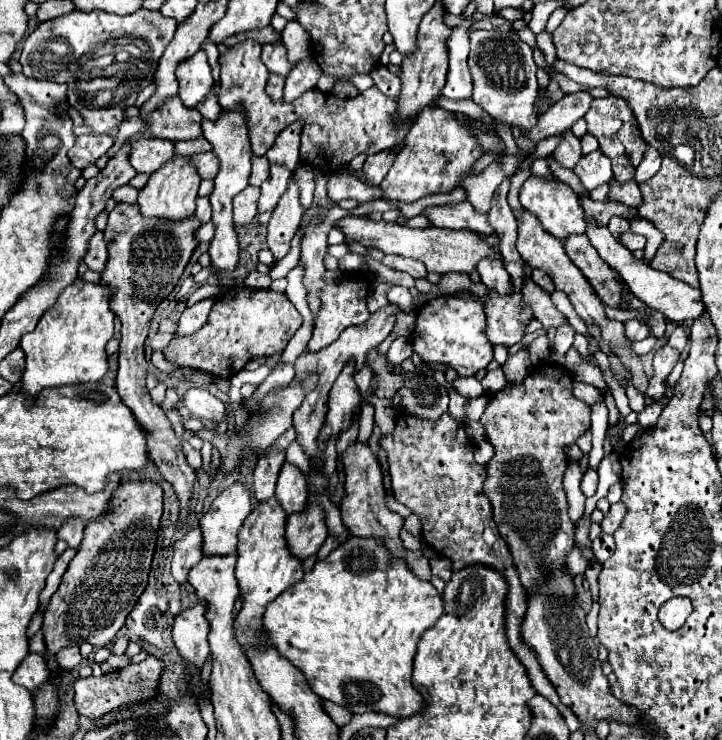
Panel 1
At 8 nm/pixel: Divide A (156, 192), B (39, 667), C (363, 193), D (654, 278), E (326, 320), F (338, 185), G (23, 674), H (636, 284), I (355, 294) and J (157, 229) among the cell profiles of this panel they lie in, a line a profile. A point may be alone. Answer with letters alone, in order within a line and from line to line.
A
B G
C F
D H
E I
J

